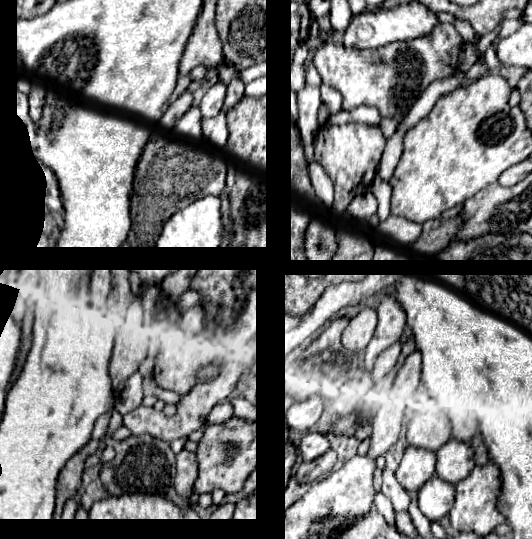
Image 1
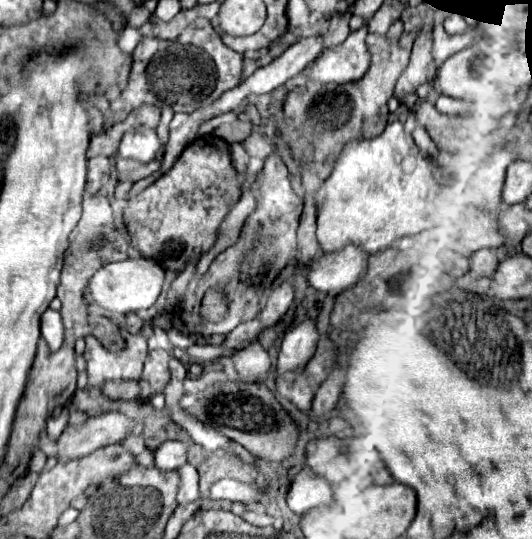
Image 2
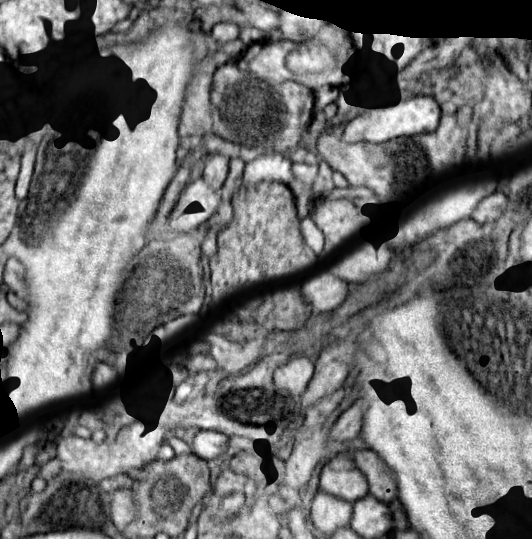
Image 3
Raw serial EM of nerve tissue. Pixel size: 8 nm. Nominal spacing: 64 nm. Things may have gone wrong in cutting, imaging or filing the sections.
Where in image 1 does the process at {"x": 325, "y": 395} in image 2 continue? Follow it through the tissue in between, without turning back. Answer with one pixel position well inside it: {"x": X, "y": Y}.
{"x": 406, "y": 382}

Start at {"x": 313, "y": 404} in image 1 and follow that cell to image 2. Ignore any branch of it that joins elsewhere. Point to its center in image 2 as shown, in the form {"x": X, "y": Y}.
{"x": 170, "y": 455}

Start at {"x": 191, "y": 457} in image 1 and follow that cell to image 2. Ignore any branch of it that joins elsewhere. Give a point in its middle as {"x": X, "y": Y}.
{"x": 67, "y": 535}

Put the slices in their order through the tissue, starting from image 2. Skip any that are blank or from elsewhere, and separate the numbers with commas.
2, 3, 1

